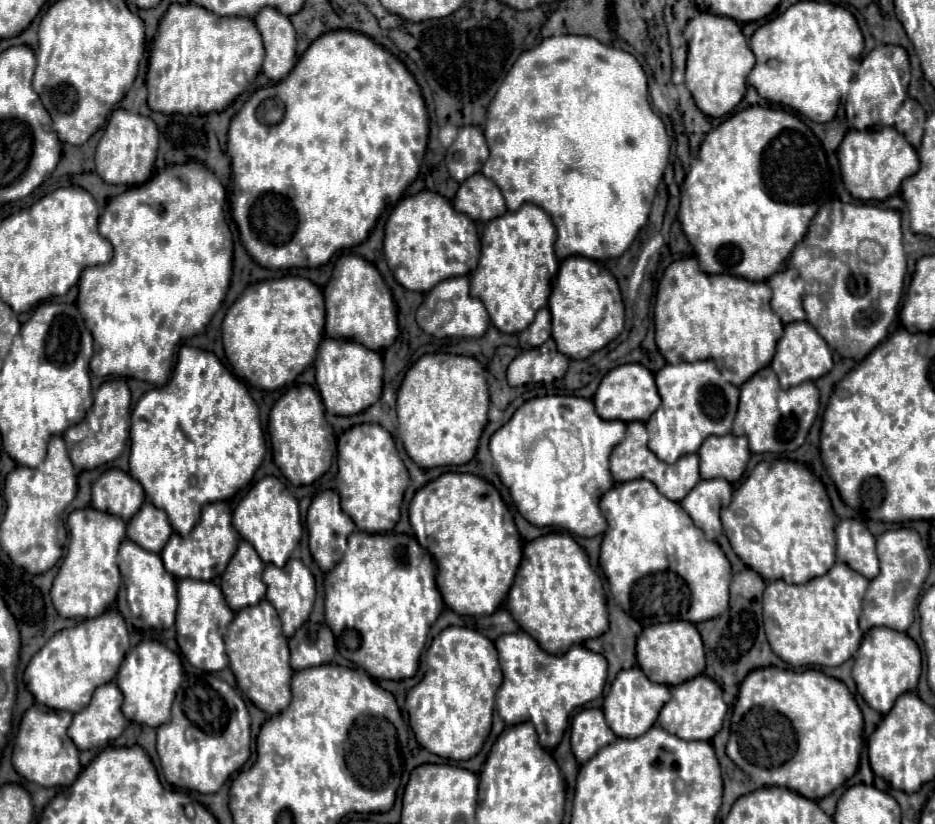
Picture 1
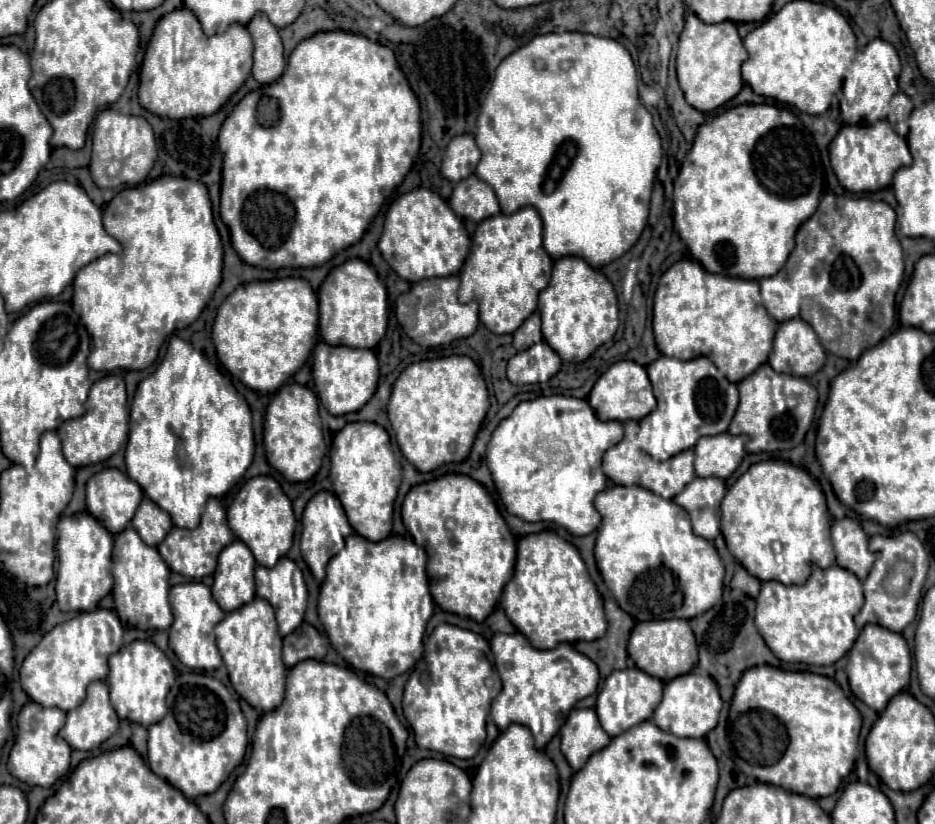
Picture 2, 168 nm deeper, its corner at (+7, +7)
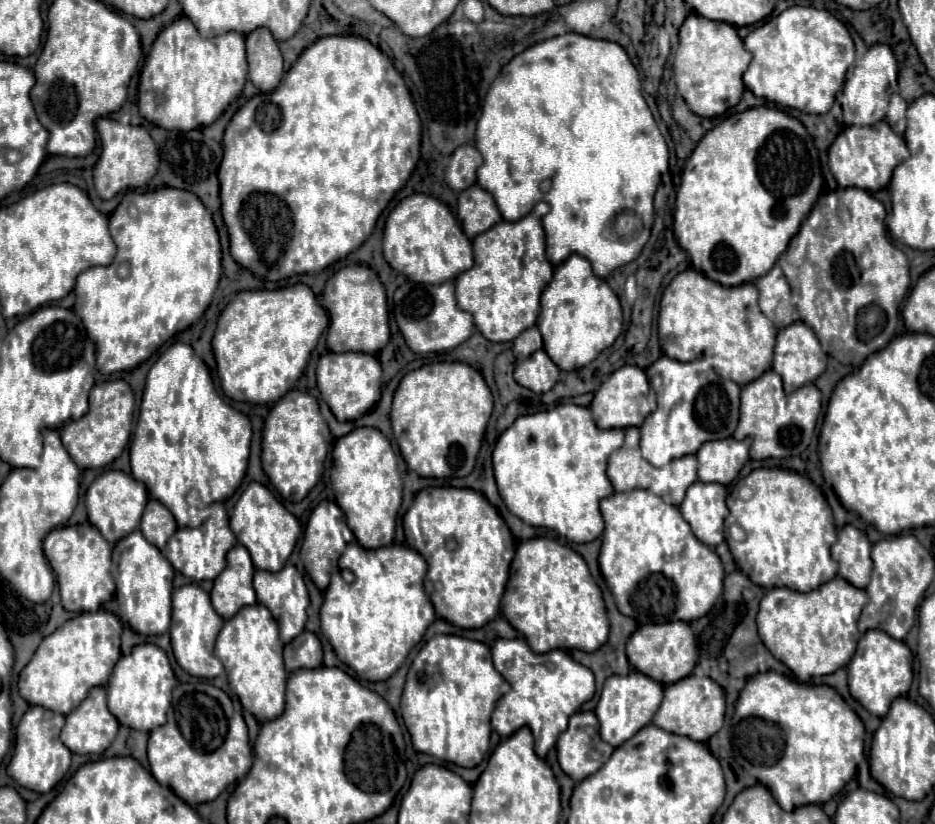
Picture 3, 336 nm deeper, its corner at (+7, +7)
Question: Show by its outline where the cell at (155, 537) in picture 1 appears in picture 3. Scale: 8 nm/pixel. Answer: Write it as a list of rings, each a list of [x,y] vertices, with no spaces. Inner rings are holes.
[[[150,499],[140,521],[140,531],[146,537],[146,541],[162,549],[170,535],[176,531],[176,521],[160,501]]]

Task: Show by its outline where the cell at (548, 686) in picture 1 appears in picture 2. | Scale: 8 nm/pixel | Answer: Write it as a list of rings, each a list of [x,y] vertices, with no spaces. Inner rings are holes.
[[[496,633],[492,637],[492,653],[496,659],[496,669],[502,677],[504,689],[492,703],[492,719],[500,731],[510,723],[526,725],[536,741],[536,749],[542,751],[548,741],[558,733],[566,713],[574,705],[592,695],[598,687],[598,667],[582,653],[578,653],[570,643],[562,643],[556,649],[542,651],[534,649],[522,633],[504,635]]]

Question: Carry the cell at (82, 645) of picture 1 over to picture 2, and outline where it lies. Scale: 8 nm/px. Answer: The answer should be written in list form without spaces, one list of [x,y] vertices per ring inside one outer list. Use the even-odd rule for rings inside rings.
[[[98,609],[98,611],[88,611],[80,613],[74,619],[56,625],[50,633],[42,637],[42,641],[28,653],[20,667],[20,683],[22,689],[28,693],[28,697],[40,705],[46,707],[58,707],[62,711],[76,709],[84,697],[86,697],[86,687],[88,683],[100,679],[104,681],[108,675],[108,657],[110,653],[116,653],[122,647],[122,623],[116,613],[110,609]]]

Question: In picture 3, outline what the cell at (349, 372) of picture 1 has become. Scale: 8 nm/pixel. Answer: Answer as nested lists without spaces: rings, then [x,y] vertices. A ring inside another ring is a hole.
[[[326,353],[320,357],[318,367],[318,389],[322,399],[330,405],[338,421],[354,421],[368,413],[380,399],[380,363],[368,353]]]

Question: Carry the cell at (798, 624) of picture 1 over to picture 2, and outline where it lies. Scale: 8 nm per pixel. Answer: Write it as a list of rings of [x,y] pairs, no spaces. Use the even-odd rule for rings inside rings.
[[[832,565],[828,569],[816,569],[804,585],[786,587],[778,581],[764,581],[758,595],[754,621],[766,645],[780,661],[808,663],[808,665],[834,665],[840,657],[844,657],[850,651],[850,647],[858,637],[854,615],[860,611],[862,603],[864,603],[864,595],[862,595],[860,579],[854,573],[838,565]]]

